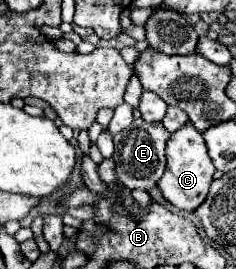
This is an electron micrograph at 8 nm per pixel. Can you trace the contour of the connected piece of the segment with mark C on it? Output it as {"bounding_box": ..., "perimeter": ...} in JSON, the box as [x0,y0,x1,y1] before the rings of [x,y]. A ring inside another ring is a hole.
{"bounding_box":[158,123,216,211],"perimeter":[[[186,123],[176,133],[172,133],[172,137],[168,139],[168,145],[166,145],[166,155],[168,155],[166,173],[160,179],[158,187],[160,187],[162,195],[176,209],[194,211],[196,207],[200,207],[204,203],[208,189],[210,189],[210,183],[212,183],[212,175],[216,169],[208,157],[208,149],[206,149],[202,135],[196,131],[196,127],[192,127],[192,123]]]}

